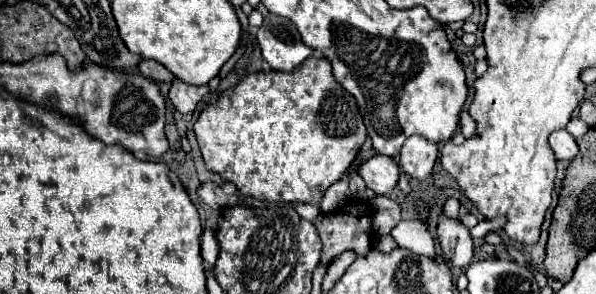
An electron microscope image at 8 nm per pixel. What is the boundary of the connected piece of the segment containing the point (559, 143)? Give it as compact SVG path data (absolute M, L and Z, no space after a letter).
M566 129L554 131L550 135L550 147L556 153L556 159L572 159L578 153L576 139L570 137L570 133Z

